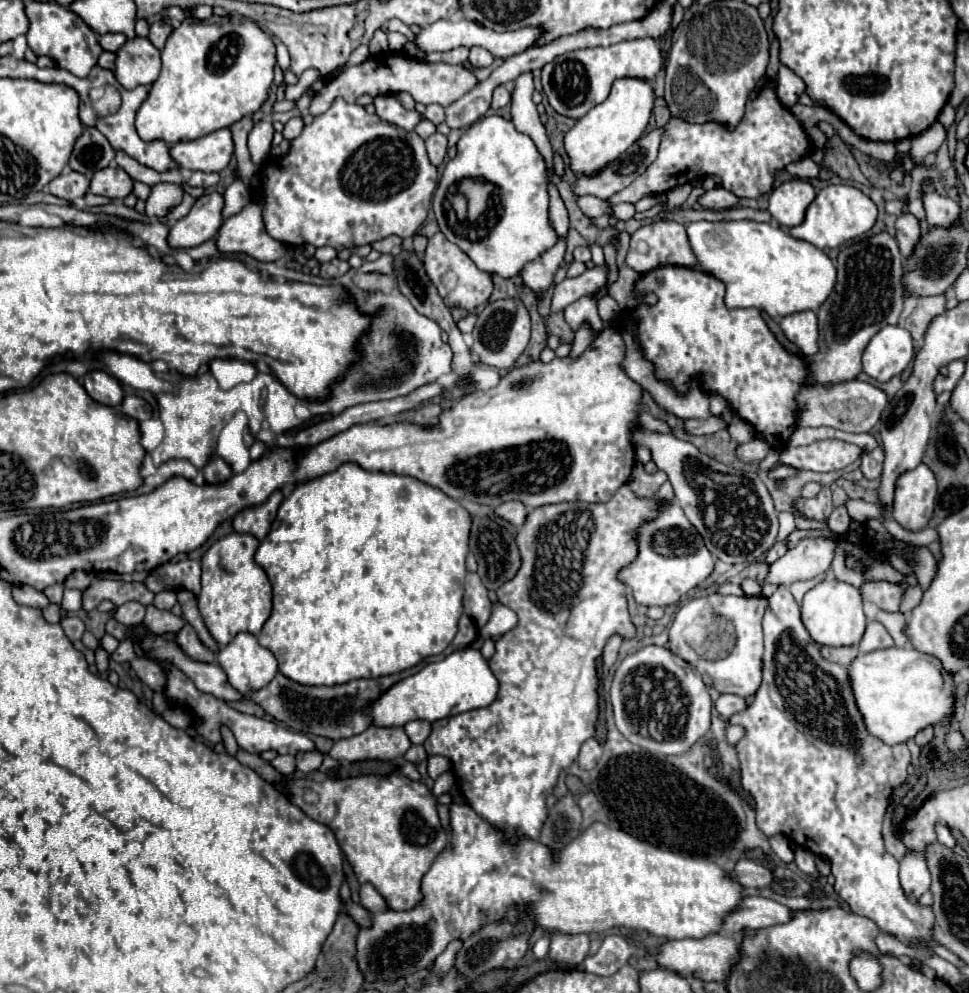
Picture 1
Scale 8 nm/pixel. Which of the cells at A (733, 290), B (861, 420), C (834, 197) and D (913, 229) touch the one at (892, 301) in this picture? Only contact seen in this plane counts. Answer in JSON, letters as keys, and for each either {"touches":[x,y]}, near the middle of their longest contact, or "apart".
{"A":{"touches":[835,283]},"B":{"touches":[833,382]},"C":{"touches":[852,239]},"D":{"touches":[898,247]}}

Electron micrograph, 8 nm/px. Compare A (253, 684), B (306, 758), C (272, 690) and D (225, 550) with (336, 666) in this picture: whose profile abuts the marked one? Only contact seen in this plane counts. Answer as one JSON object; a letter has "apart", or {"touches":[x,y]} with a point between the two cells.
{"A":{"touches":[269,650]},"B":"apart","C":{"touches":[334,684]},"D":{"touches":[270,585]}}

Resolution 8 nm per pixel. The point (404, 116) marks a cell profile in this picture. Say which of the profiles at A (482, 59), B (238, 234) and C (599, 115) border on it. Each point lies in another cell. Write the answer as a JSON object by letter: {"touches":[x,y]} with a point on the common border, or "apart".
{"A":"apart","B":"apart","C":"apart"}

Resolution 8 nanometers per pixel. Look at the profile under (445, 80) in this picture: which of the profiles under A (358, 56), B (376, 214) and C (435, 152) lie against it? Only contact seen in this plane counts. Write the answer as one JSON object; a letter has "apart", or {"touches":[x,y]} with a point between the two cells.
{"A":{"touches":[353,64]},"B":{"touches":[333,101]},"C":"apart"}

